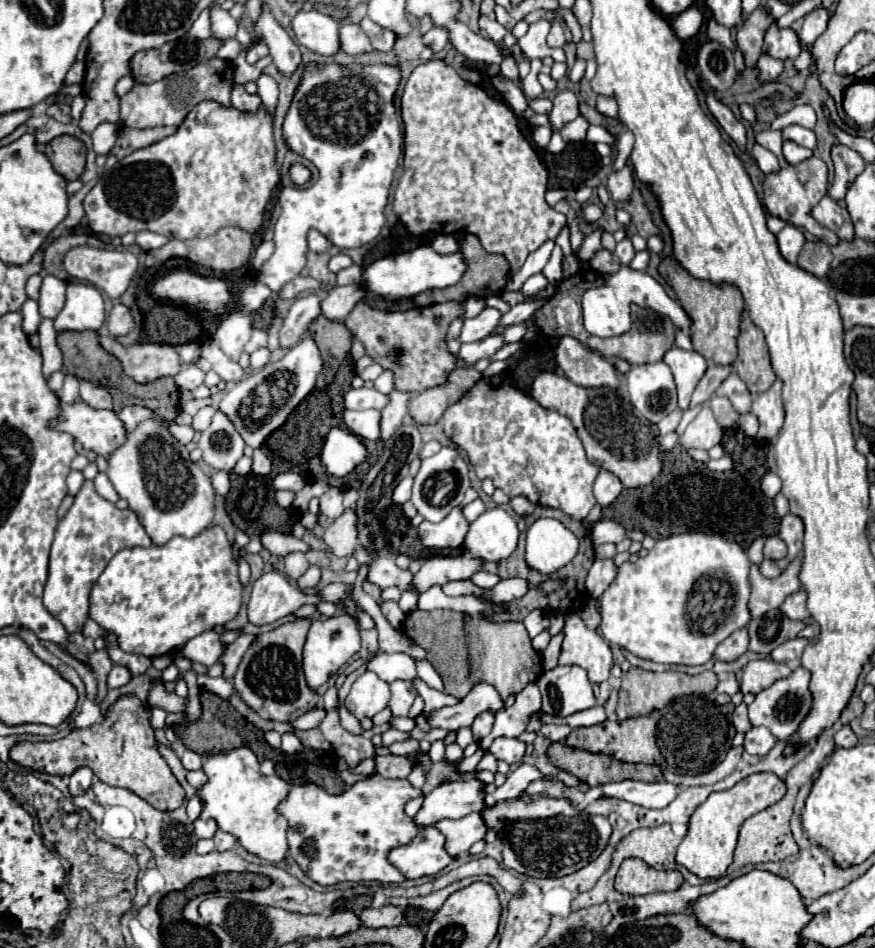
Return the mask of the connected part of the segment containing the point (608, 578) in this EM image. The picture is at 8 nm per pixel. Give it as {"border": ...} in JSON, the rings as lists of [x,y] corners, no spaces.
{"border":[[[595,559],[584,585],[586,585],[588,593],[594,599],[598,599],[604,593],[604,589],[608,587],[608,583],[612,583],[614,577],[616,577],[616,565],[612,563],[612,559]]]}

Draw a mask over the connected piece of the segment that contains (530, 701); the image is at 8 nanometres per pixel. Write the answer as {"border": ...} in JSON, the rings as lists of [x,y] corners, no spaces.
{"border":[[[532,682],[526,686],[526,689],[523,689],[516,695],[512,706],[497,713],[490,735],[480,741],[484,757],[480,759],[476,771],[488,769],[488,771],[496,773],[496,765],[498,763],[496,763],[494,757],[490,757],[490,751],[488,751],[492,741],[500,736],[508,738],[518,737],[526,730],[531,714],[540,711],[541,706],[539,687],[536,682]]]}

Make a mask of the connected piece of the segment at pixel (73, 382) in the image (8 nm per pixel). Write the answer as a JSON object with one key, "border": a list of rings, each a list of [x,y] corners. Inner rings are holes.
{"border":[[[66,375],[64,387],[62,387],[62,391],[60,391],[60,399],[62,399],[64,403],[72,405],[72,403],[78,401],[78,397],[80,397],[80,395],[78,395],[78,379],[72,377],[72,375]]]}

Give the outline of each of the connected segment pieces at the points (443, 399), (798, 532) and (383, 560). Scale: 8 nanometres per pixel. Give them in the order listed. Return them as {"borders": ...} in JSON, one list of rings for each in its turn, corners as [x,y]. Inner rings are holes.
{"borders":[[[[474,367],[454,369],[444,385],[426,389],[422,393],[412,395],[410,399],[410,415],[420,425],[438,423],[446,407],[456,403],[482,375]]],[[[784,515],[780,521],[780,531],[778,535],[786,541],[788,545],[788,559],[792,561],[796,555],[802,553],[802,537],[804,537],[804,523],[798,515]]],[[[380,555],[380,559],[374,559],[370,565],[370,573],[368,579],[372,583],[376,583],[381,589],[389,587],[398,587],[405,591],[416,591],[416,587],[412,585],[412,571],[410,569],[400,569],[392,559]]]]}

